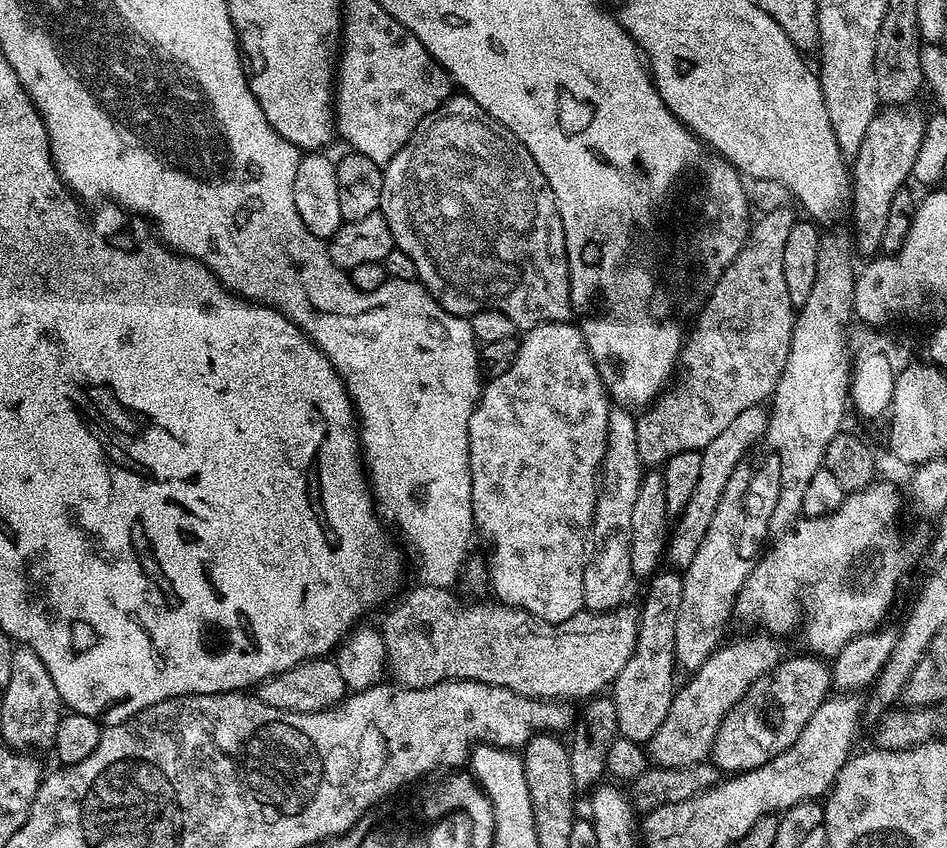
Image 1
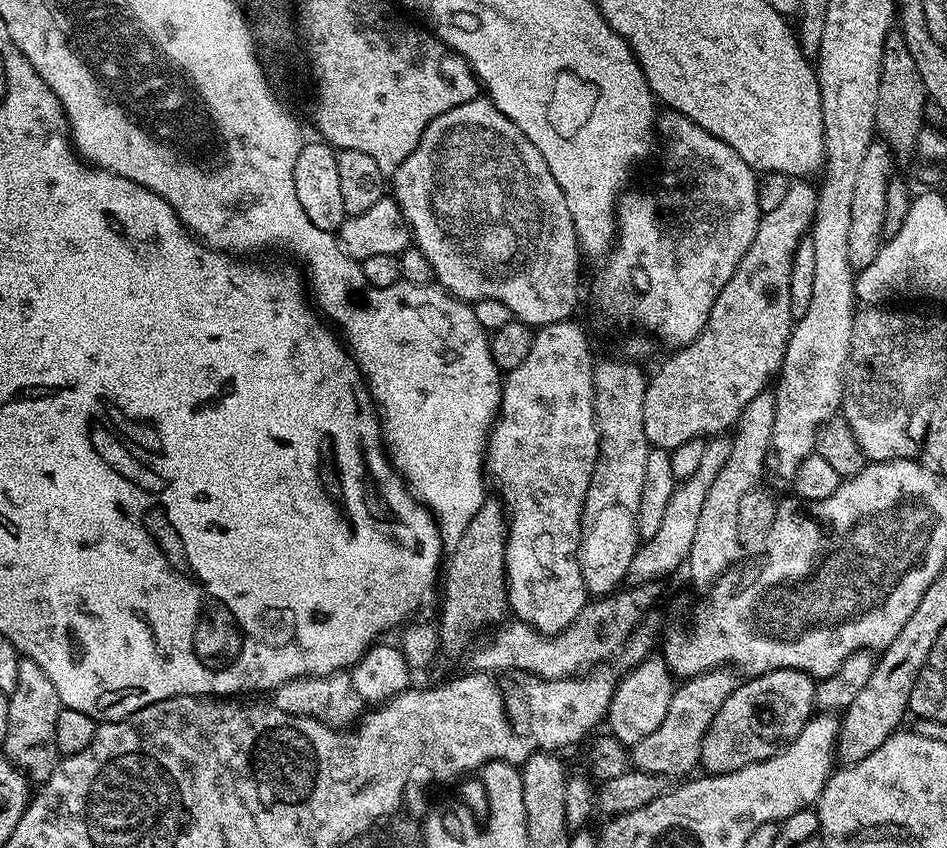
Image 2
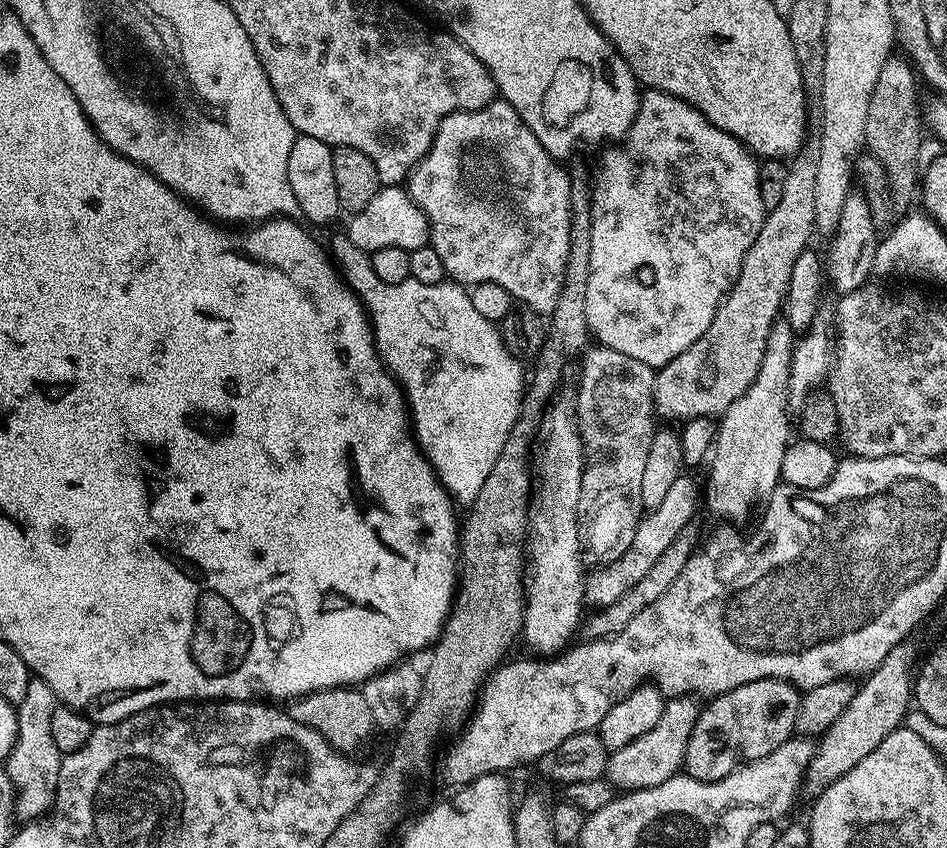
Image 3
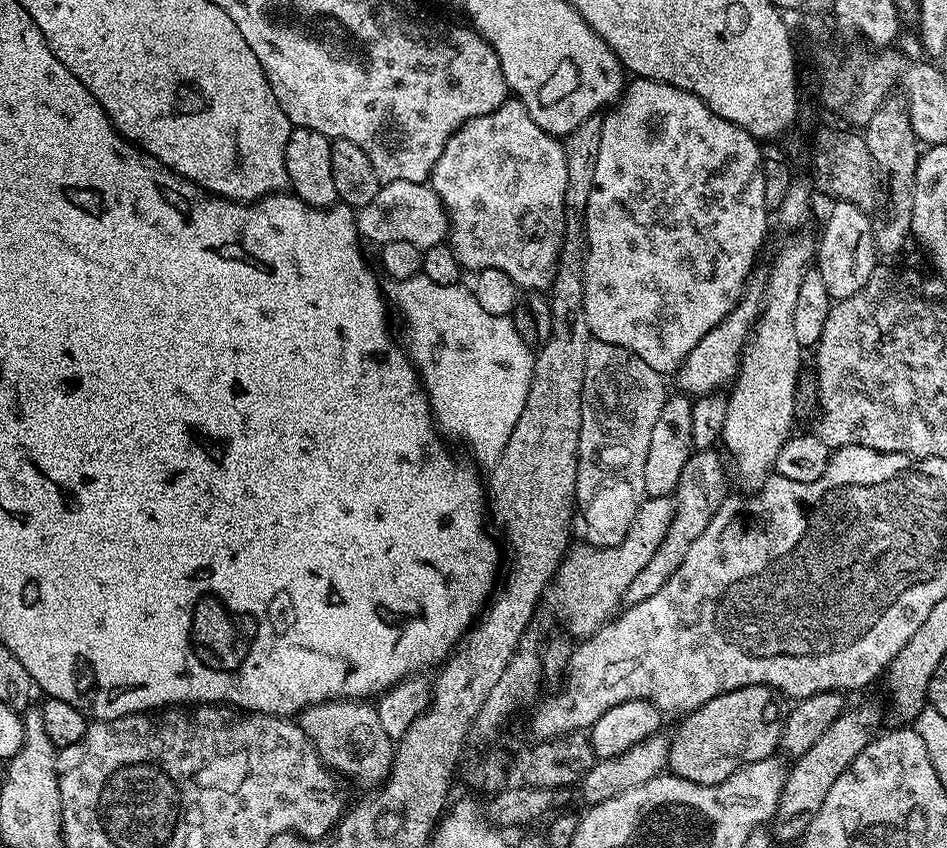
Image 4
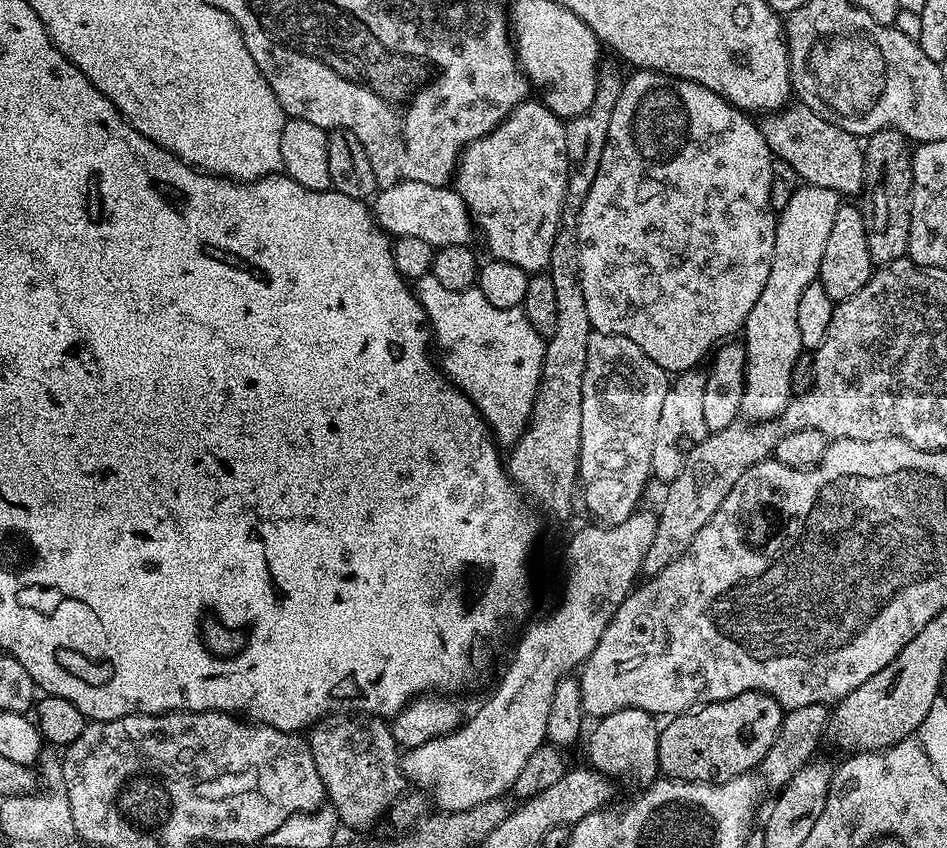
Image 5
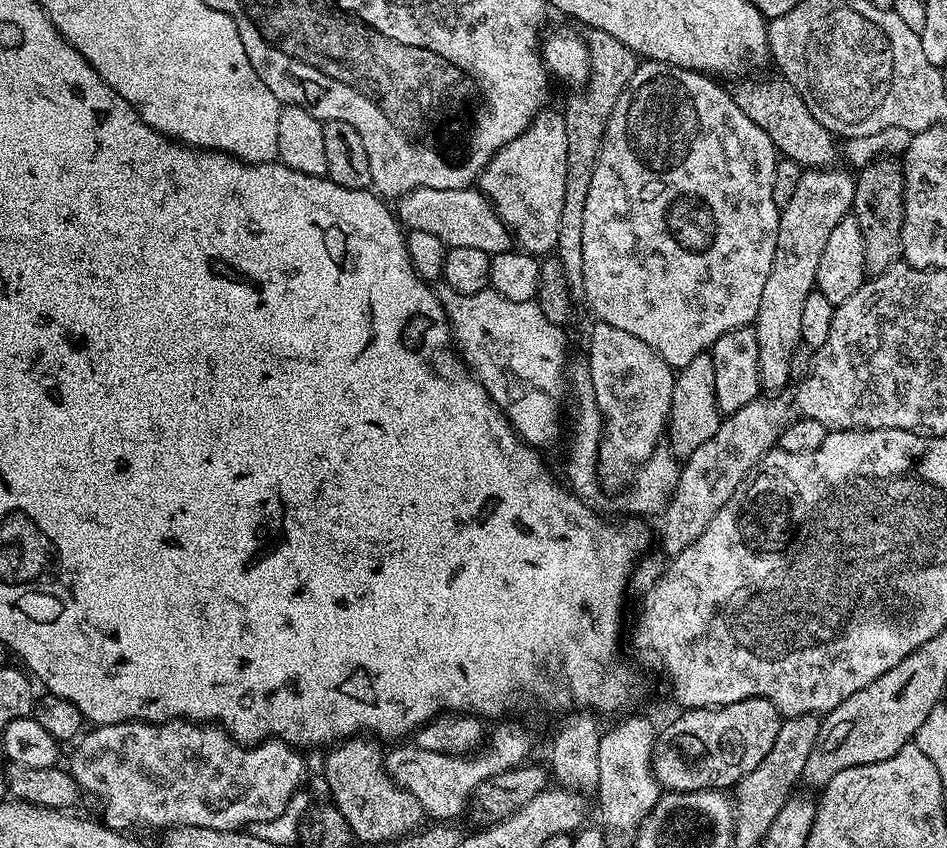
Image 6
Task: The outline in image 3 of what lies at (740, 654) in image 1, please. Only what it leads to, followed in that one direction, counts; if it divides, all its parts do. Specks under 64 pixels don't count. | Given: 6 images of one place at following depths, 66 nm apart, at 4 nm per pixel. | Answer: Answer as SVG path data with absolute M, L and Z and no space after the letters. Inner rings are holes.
M673 696L662 710L662 718L654 722L654 730L626 742L626 746L615 749L608 758L606 779L616 790L653 788L674 778L684 767L686 746L690 734L700 717L701 705L692 696Z

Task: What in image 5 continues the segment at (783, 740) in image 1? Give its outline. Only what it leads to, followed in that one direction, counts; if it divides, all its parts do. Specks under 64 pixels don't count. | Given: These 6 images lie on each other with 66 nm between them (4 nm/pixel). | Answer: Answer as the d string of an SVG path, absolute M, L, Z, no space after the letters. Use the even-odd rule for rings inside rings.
M743 692L729 700L719 700L673 716L665 723L668 725L660 728L656 759L659 771L669 780L691 780L694 784L725 784L736 776L751 773L764 761L770 746L774 746L784 713L785 709L780 707L779 702L765 692Z

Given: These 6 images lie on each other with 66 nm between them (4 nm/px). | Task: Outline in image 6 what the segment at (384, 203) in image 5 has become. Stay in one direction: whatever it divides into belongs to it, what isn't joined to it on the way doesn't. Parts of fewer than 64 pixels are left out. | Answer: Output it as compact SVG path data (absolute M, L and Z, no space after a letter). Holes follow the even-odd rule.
M475 187L455 188L454 190L434 190L433 188L415 188L412 192L406 192L399 197L395 205L394 212L401 225L408 230L426 230L434 234L437 238L442 238L442 242L448 248L458 246L474 246L474 250L482 250L489 254L509 251L513 247L514 240L510 235L510 230L496 215L492 203L484 197L483 192Z

